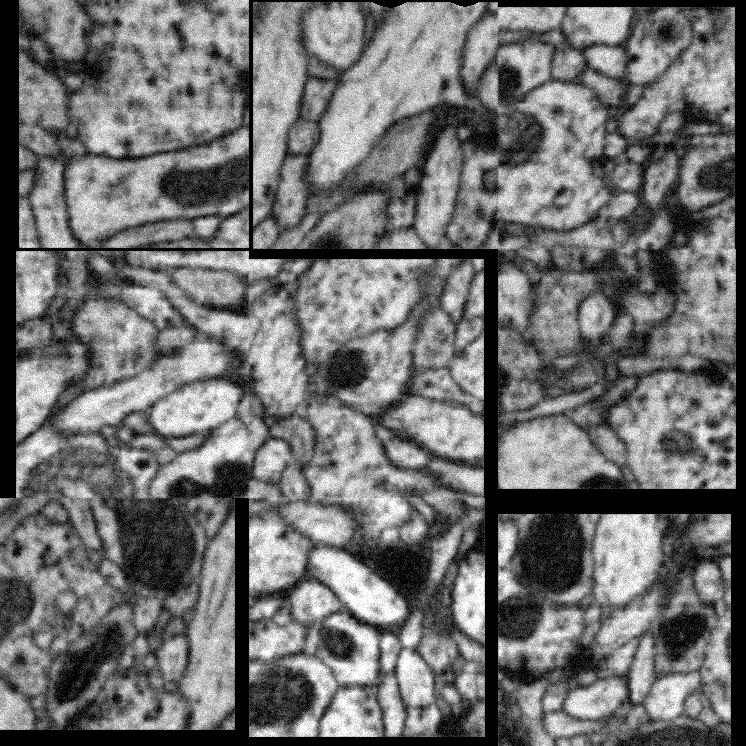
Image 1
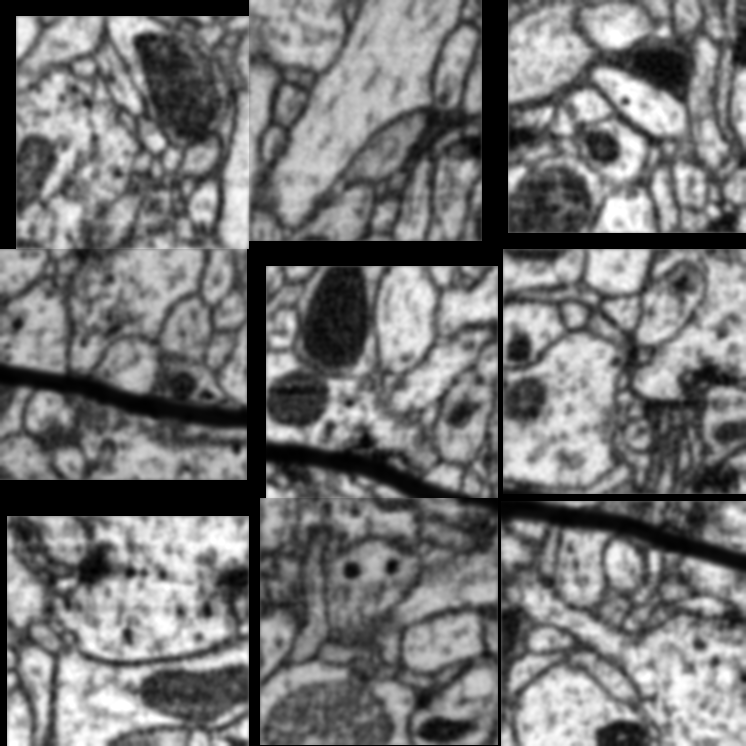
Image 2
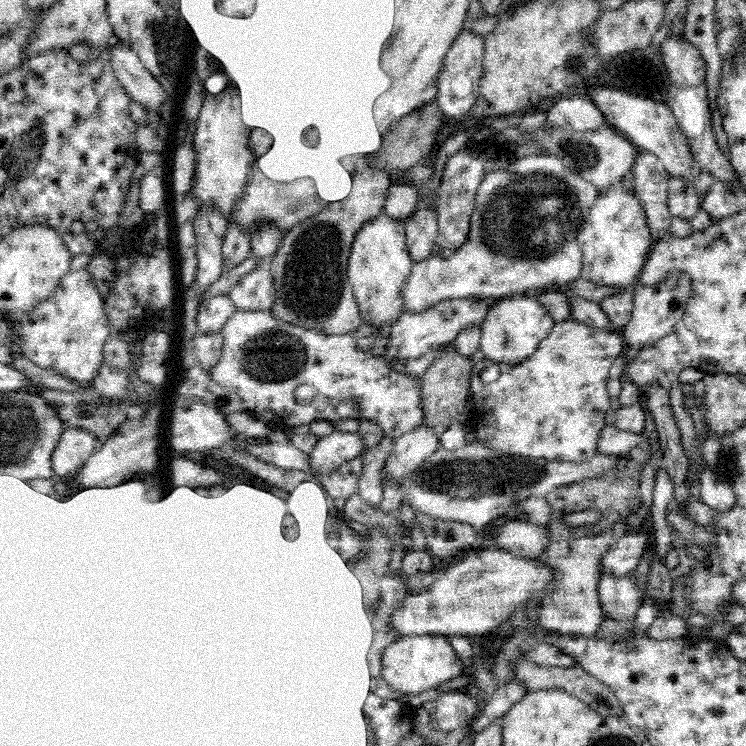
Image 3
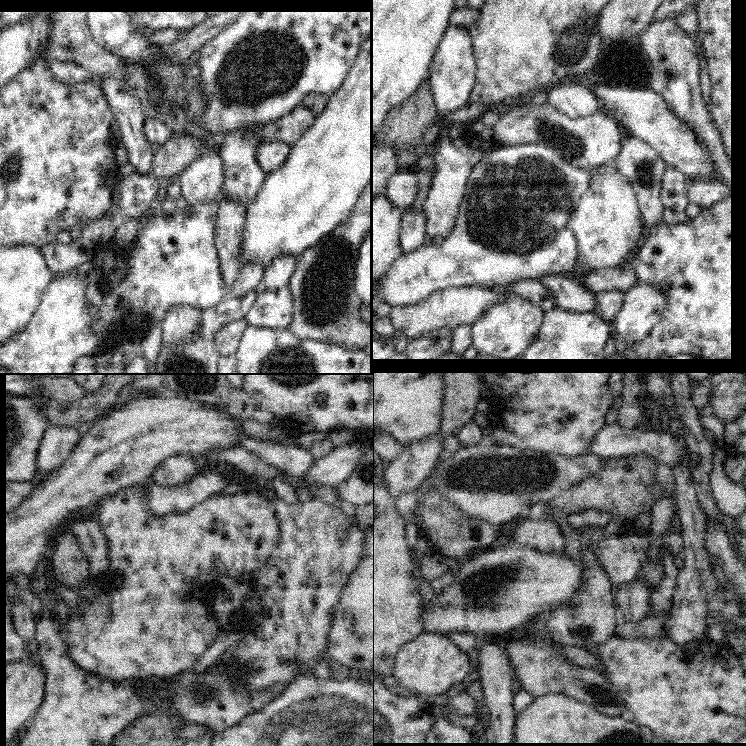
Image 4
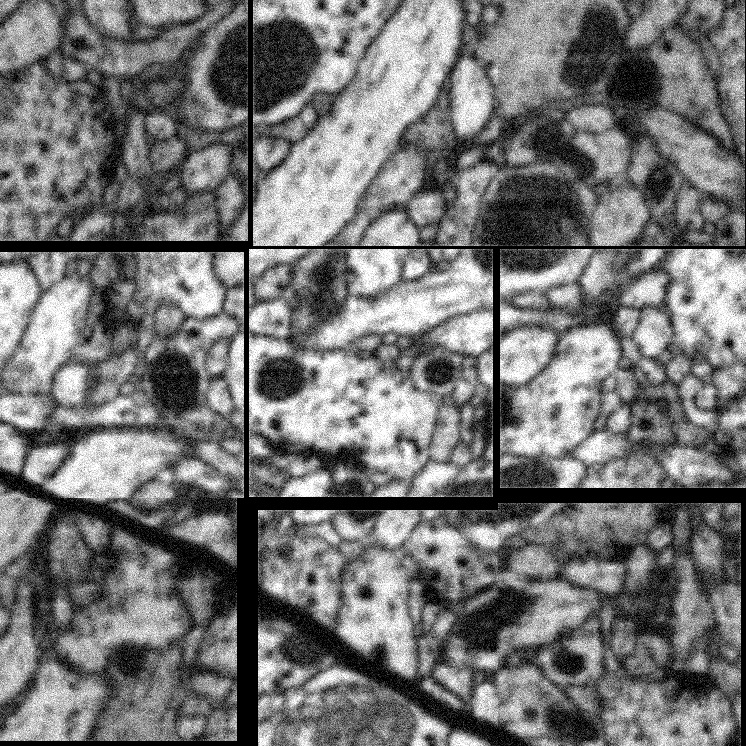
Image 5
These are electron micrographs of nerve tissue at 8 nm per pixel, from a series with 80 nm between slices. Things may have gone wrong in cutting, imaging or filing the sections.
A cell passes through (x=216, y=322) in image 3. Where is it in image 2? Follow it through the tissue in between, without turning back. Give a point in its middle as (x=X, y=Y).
(x=233, y=310)

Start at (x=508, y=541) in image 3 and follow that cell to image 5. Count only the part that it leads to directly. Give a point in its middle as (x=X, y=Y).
(x=532, y=561)

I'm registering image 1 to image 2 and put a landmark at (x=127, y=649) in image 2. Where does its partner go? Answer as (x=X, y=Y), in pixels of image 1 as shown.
(x=136, y=148)

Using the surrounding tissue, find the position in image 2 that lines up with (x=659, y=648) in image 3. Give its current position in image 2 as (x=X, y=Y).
(x=671, y=630)

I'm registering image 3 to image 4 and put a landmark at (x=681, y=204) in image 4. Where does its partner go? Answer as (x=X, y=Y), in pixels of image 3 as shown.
(x=692, y=219)

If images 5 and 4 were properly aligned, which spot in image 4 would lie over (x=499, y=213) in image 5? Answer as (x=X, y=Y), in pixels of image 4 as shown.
(x=488, y=196)

